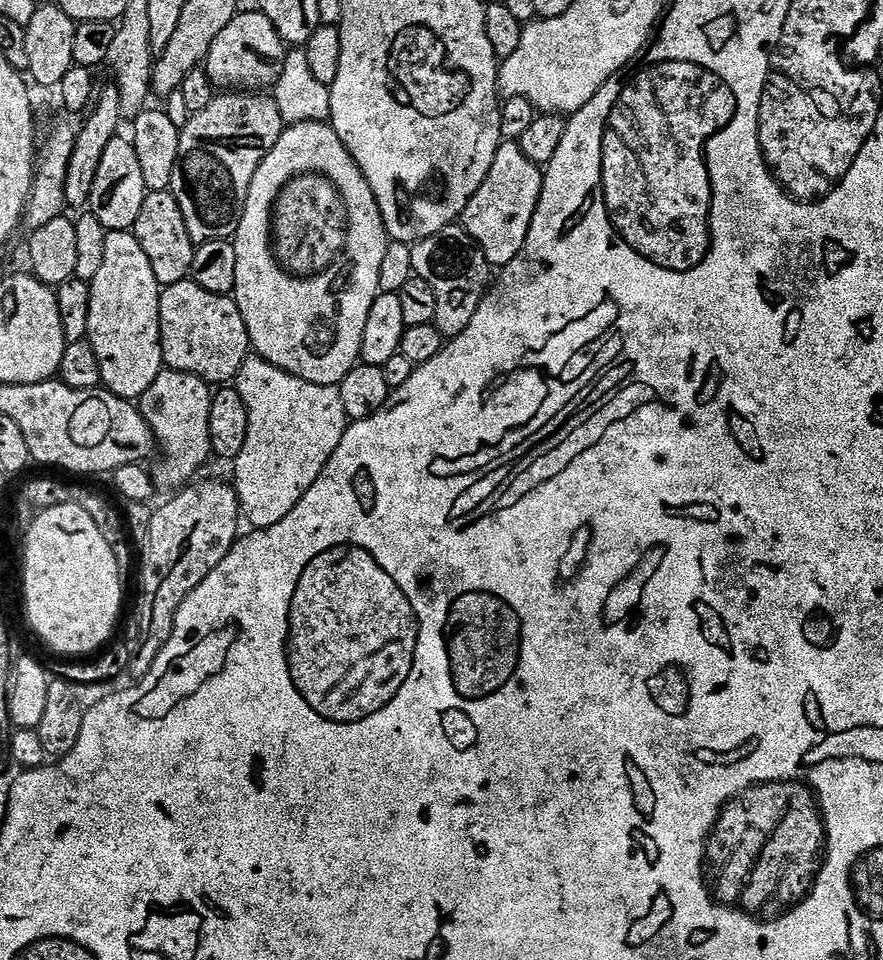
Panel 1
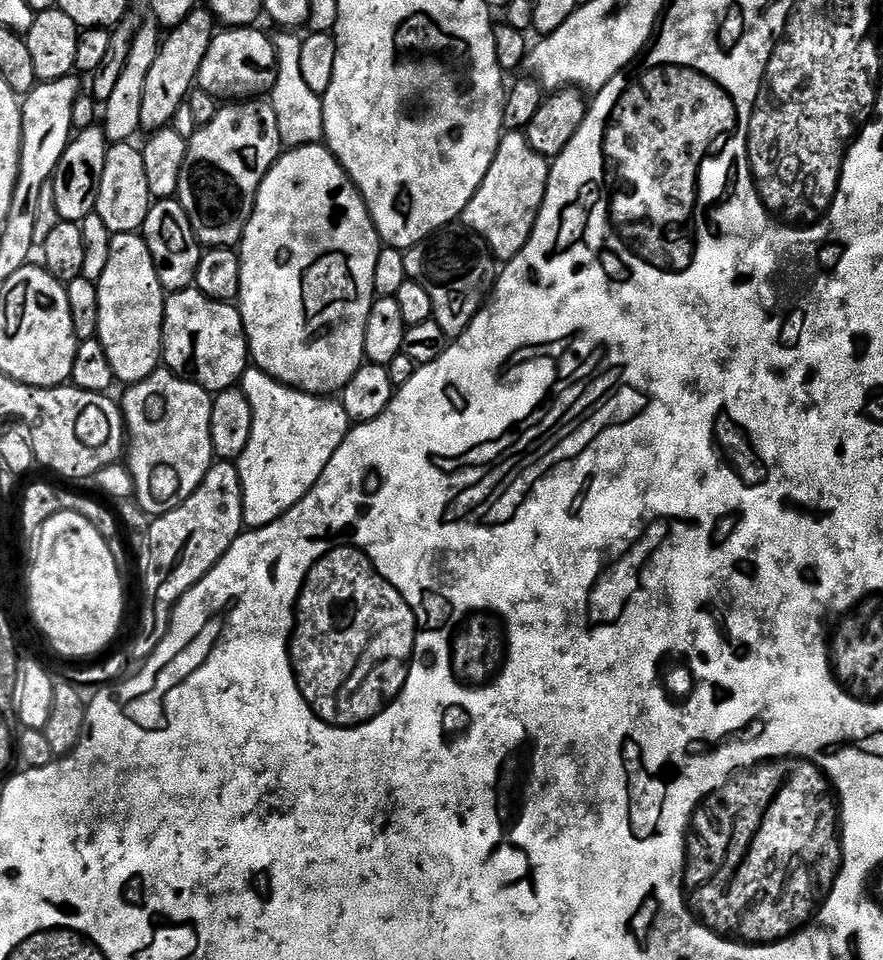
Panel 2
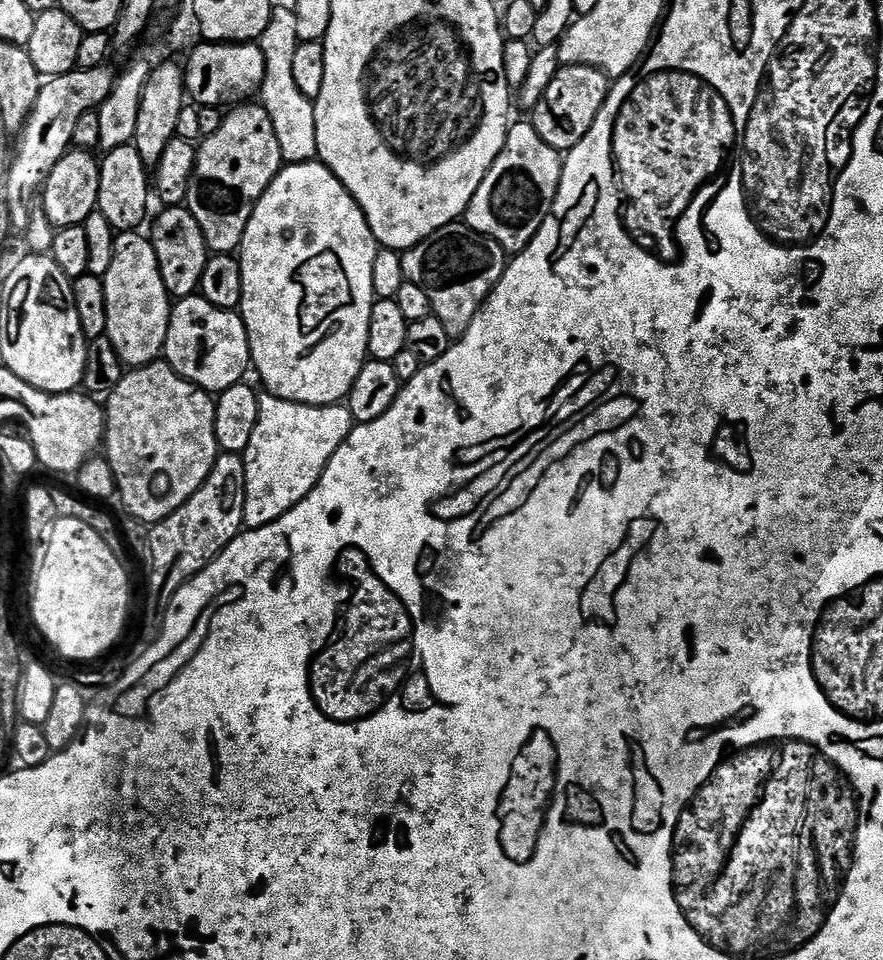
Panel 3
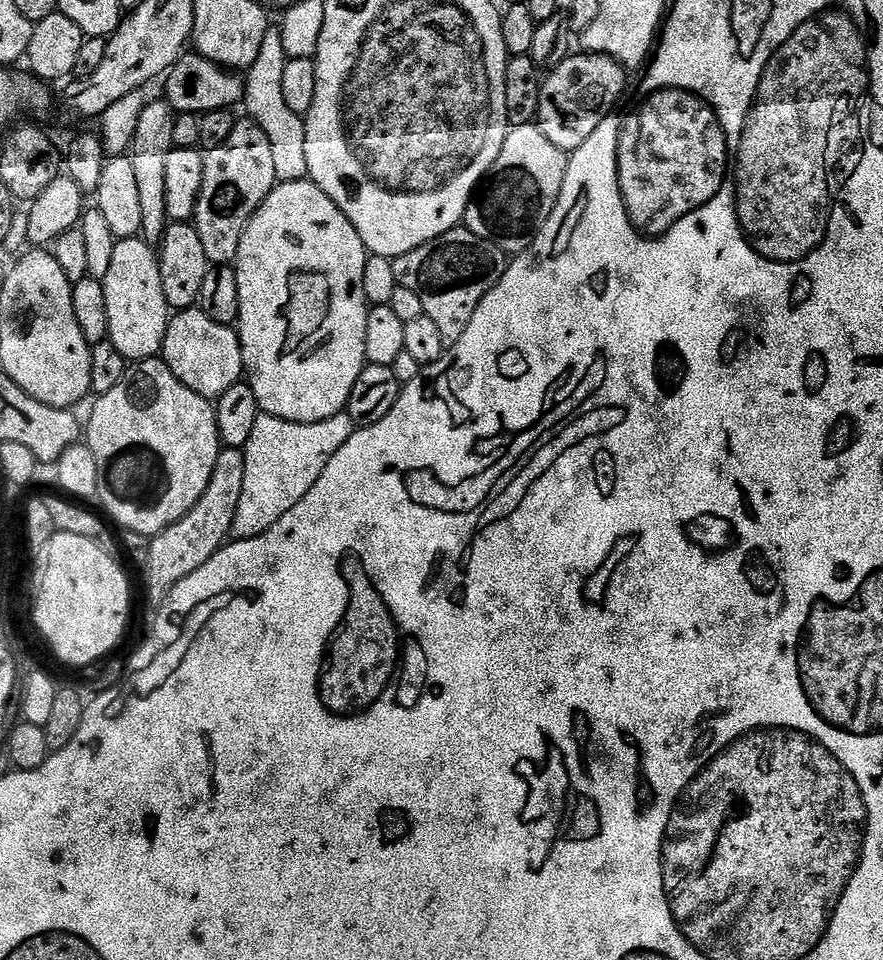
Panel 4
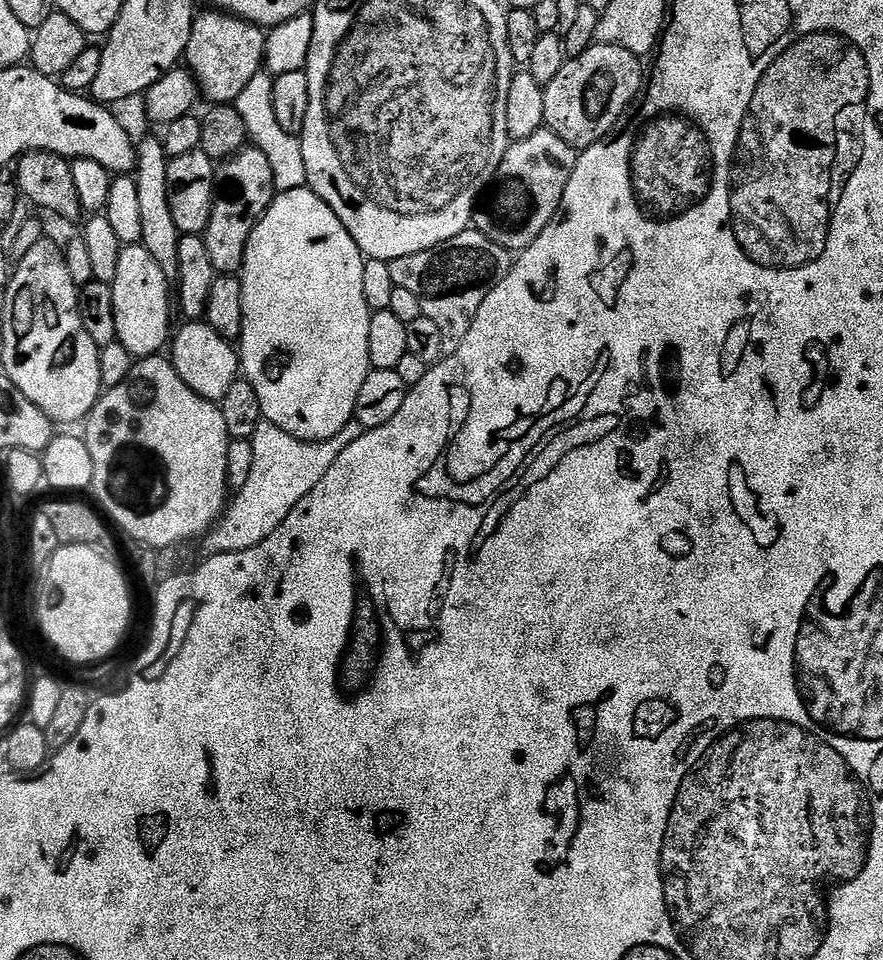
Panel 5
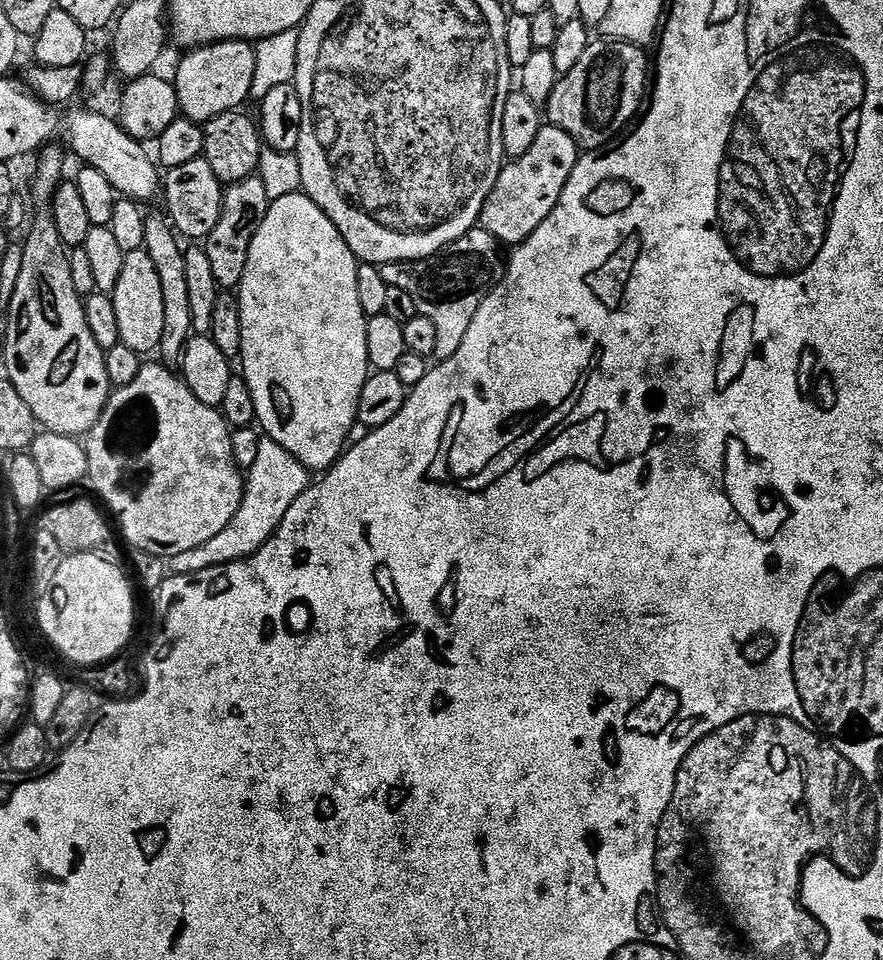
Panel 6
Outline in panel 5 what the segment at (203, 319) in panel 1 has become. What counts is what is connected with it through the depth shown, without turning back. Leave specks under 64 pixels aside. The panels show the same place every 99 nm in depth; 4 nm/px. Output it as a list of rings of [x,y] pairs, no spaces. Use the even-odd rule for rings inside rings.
[[[184,322],[175,329],[170,340],[170,359],[178,378],[204,400],[218,402],[226,398],[230,386],[241,375],[240,358],[233,341],[222,338],[207,322]]]

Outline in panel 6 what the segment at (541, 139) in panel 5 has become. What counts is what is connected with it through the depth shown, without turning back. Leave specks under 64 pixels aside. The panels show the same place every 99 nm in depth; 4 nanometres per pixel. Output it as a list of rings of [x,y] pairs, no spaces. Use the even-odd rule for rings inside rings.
[[[541,126],[534,146],[530,146],[522,158],[505,163],[498,182],[494,182],[494,190],[490,190],[482,206],[479,227],[487,230],[501,245],[524,243],[542,222],[546,222],[554,206],[558,206],[558,198],[562,198],[562,190],[566,190],[566,182],[570,182],[570,174],[574,174],[574,166],[581,155],[581,149],[566,130]]]

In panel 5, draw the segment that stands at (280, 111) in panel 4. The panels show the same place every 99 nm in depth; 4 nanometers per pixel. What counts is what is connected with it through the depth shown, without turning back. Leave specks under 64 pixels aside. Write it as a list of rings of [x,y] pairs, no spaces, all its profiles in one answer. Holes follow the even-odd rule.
[[[262,70],[250,78],[250,83],[243,88],[242,94],[234,102],[238,114],[242,114],[242,122],[246,122],[248,139],[270,161],[270,170],[274,170],[274,186],[277,193],[289,192],[305,187],[308,183],[306,178],[306,162],[302,158],[302,146],[299,136],[286,134],[278,118],[274,115],[274,86],[273,77],[267,71]]]

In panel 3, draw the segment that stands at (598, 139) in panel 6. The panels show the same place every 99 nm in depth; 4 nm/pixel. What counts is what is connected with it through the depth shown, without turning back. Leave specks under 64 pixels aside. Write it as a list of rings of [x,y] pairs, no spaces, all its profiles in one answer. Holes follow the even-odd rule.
[[[565,64],[554,74],[554,82],[546,86],[546,94],[542,94],[542,102],[531,109],[530,122],[538,130],[542,142],[554,146],[561,154],[568,149],[578,146],[582,138],[594,126],[594,118],[598,118],[598,110],[608,97],[610,87],[609,77],[597,68],[581,64]]]

